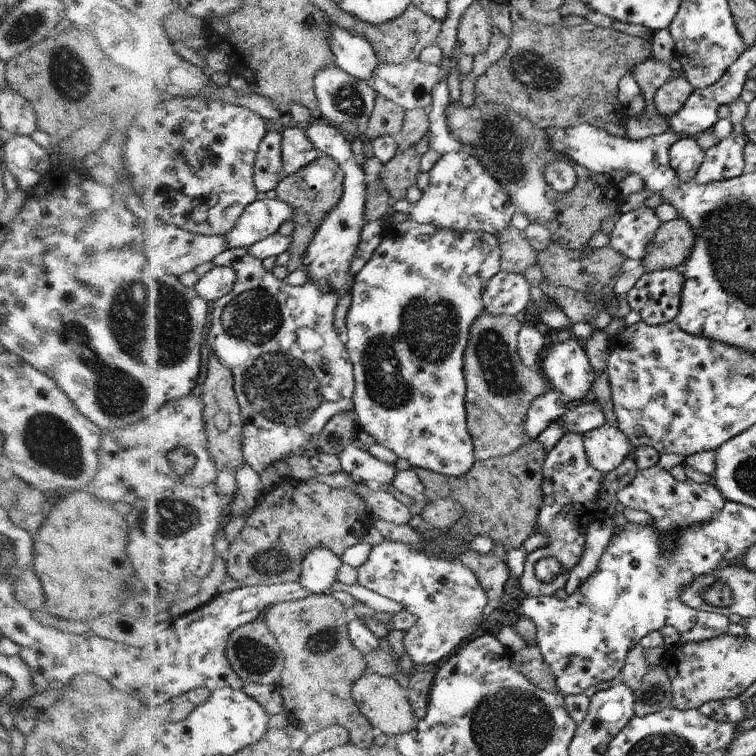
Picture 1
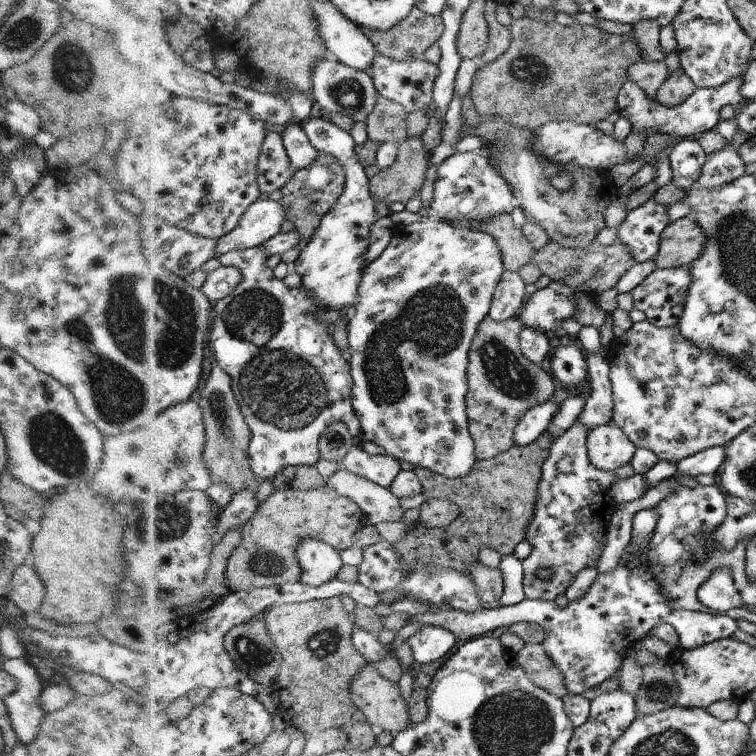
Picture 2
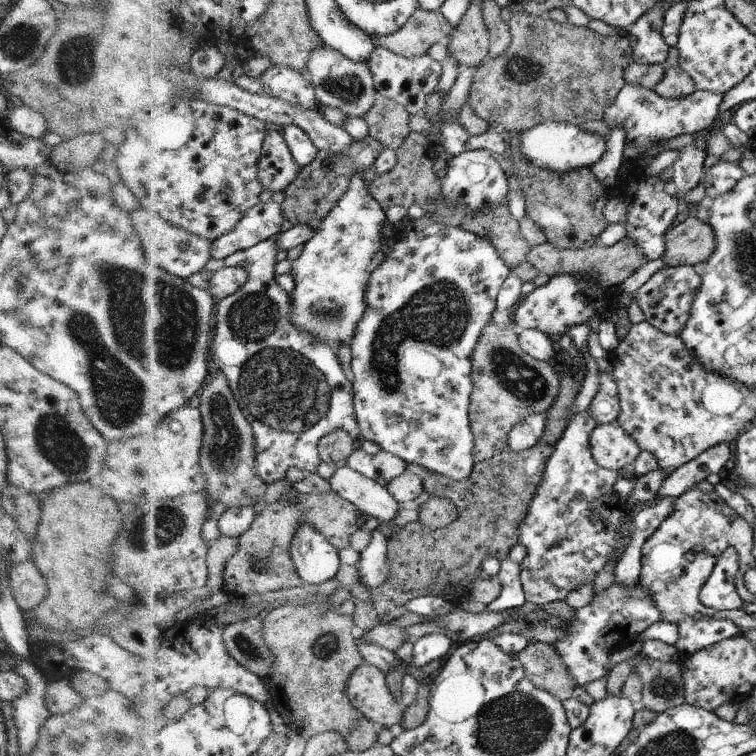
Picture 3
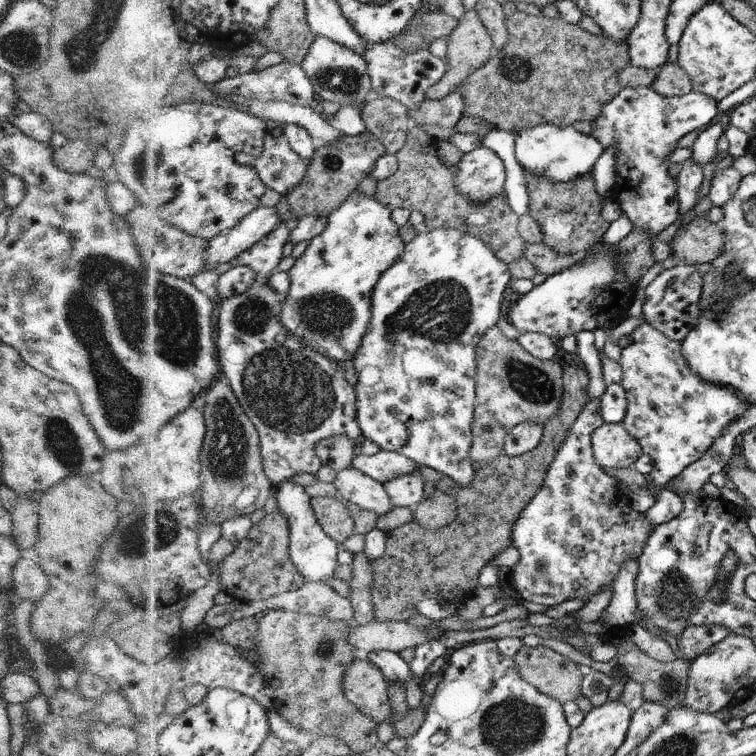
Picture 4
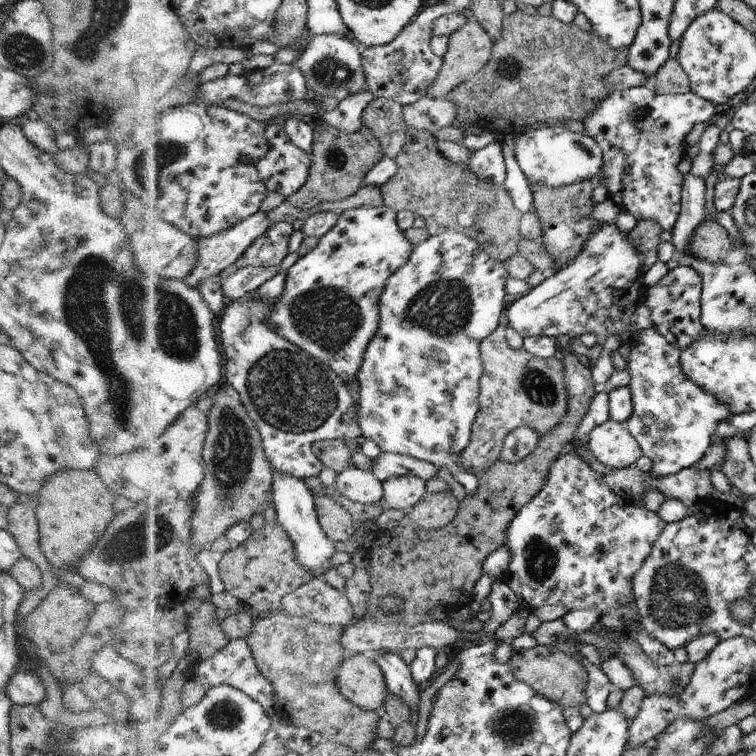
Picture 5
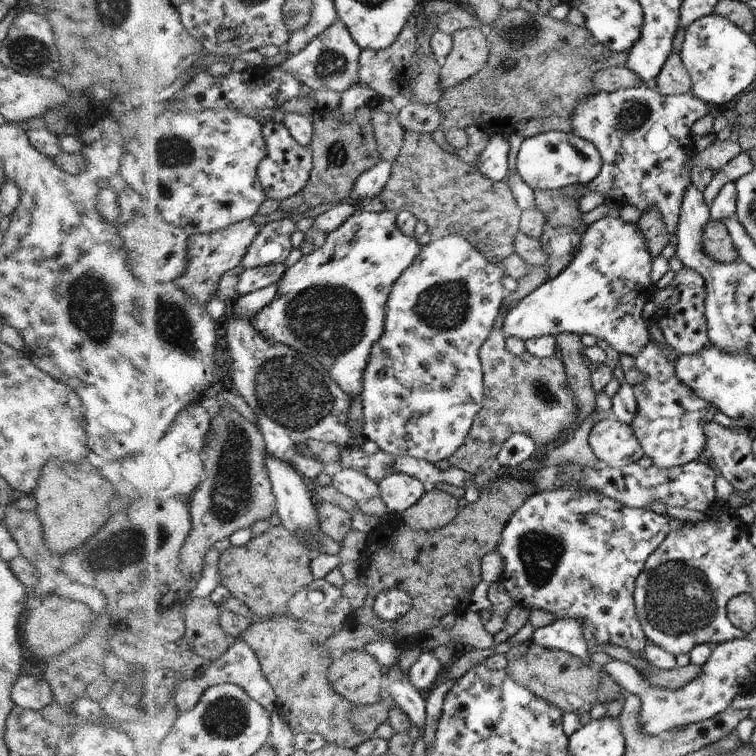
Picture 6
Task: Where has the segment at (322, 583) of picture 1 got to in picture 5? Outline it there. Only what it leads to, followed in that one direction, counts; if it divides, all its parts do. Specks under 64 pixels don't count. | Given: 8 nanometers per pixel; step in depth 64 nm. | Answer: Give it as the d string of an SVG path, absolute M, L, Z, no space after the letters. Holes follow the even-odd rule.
M276 471L274 481L274 506L277 510L279 523L294 537L298 556L301 556L302 564L310 569L314 576L322 577L333 566L333 558L337 552L337 541L332 539L322 526L317 496L308 488L303 478L296 475L285 475Z

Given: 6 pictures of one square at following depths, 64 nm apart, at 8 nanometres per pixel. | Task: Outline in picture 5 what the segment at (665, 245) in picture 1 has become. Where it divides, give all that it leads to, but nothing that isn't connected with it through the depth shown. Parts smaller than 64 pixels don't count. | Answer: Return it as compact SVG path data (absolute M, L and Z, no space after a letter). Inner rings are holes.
M714 219L705 220L695 230L691 243L691 253L702 260L720 265L726 254L732 250L726 227Z

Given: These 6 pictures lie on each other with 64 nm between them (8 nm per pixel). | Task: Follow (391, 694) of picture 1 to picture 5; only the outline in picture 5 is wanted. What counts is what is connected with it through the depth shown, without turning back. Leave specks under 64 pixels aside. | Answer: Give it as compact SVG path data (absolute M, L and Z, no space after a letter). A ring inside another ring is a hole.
M367 654L348 655L342 666L338 669L337 683L340 690L358 706L368 709L370 712L380 712L386 709L386 702L390 696L387 678L377 658Z

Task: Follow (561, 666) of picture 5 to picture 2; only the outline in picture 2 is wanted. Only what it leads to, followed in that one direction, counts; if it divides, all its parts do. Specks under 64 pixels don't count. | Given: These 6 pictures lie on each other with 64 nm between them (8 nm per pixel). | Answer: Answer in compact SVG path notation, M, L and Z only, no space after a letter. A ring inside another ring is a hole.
M525 643L524 650L517 654L517 658L535 685L561 699L570 693L563 672L550 660L542 643Z

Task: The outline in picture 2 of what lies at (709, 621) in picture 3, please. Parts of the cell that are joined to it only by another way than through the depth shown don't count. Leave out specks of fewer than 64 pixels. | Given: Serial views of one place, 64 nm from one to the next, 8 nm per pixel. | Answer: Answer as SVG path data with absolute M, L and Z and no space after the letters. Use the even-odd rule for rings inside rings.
M630 543L612 572L598 575L588 593L582 599L570 601L566 608L559 608L554 601L525 598L515 605L493 606L476 609L474 612L460 609L428 612L422 616L421 622L447 629L462 642L488 635L500 626L522 621L538 622L547 632L542 642L543 647L550 660L563 672L567 689L573 695L580 695L588 688L598 688L604 680L614 676L622 665L620 654L632 648L644 634L661 623L674 626L679 636L679 646L687 651L730 638L738 630L737 620L728 615L672 609L667 601L668 594L661 590L661 584L649 572L647 554L650 550L641 544L641 565L630 569L624 565L629 546Z

